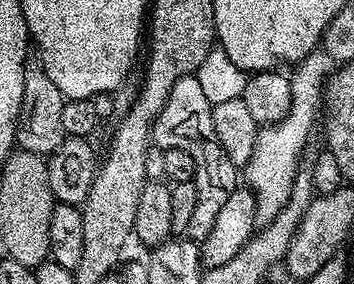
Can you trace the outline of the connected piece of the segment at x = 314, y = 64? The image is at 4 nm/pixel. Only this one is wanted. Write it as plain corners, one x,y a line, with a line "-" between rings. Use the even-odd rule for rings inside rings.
324,49
313,51
292,68
289,75
291,85
291,109
287,117
277,123
262,126
257,132
255,153
251,153
251,161
243,169
243,179
257,202
257,218
261,221
274,219
287,205
291,197
293,182
302,166
301,154
313,131
313,122
318,122
319,108
323,103
323,86
325,80
333,74
335,64
333,58

